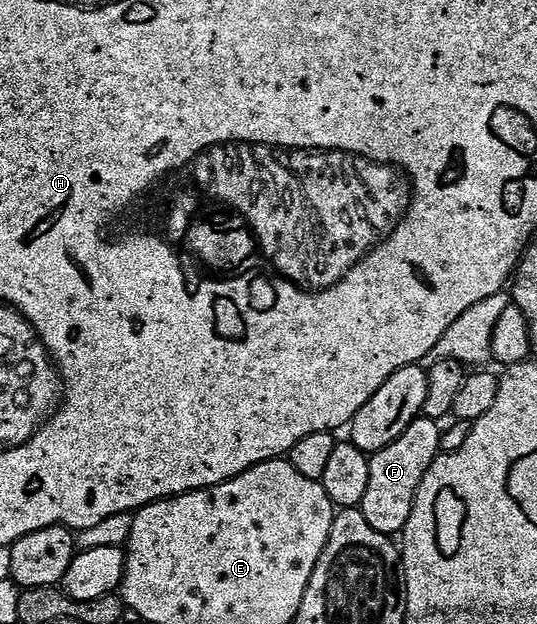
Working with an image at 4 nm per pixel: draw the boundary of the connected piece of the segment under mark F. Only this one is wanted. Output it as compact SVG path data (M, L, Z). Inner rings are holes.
M422 414L411 422L411 426L407 426L407 430L403 430L399 438L395 438L395 442L391 442L391 446L369 456L371 479L367 482L367 494L363 494L359 507L371 530L379 530L379 534L390 538L404 533L419 486L441 452L442 431L438 421Z

